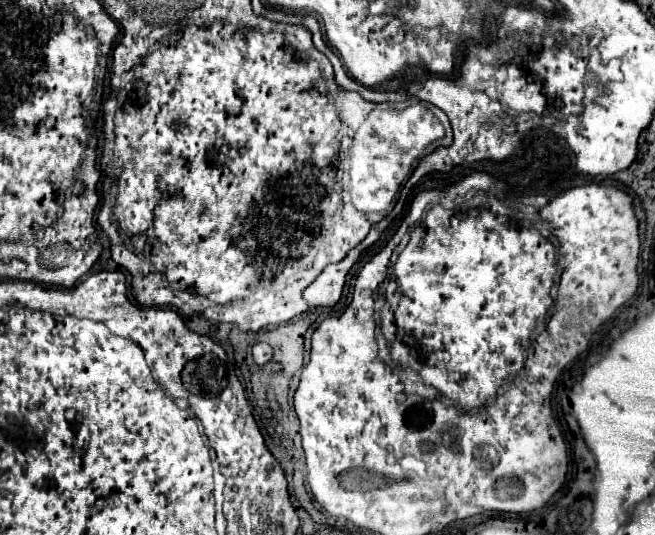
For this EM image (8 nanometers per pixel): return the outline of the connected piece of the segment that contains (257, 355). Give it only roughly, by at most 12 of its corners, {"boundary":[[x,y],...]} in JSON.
{"boundary":[[264,342],[254,344],[252,356],[258,366],[272,358],[272,348]]}

